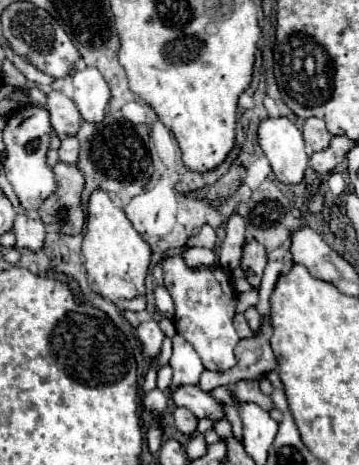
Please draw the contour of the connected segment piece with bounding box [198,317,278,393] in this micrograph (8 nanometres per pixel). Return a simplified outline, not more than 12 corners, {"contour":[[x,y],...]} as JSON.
{"contour":[[262,317],[254,337],[236,347],[226,373],[204,371],[198,387],[212,391],[278,369],[270,349],[272,323]]}

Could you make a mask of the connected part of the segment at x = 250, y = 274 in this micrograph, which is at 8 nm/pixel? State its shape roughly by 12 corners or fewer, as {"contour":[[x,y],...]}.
{"contour":[[246,241],[240,267],[252,287],[260,287],[266,249]]}

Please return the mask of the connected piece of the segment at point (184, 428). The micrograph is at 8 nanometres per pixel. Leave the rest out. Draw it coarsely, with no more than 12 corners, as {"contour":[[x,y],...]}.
{"contour":[[188,409],[174,411],[176,429],[192,435],[198,427],[198,419]]}

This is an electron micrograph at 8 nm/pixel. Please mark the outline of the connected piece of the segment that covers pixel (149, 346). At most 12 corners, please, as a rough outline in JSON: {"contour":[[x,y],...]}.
{"contour":[[144,321],[136,329],[142,349],[156,359],[164,333],[158,323]]}

